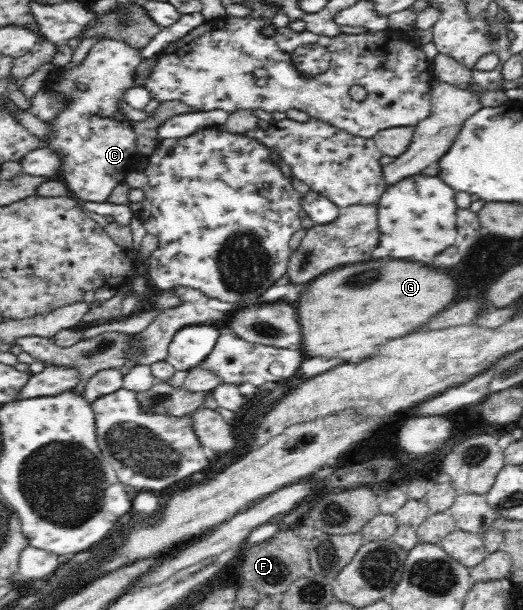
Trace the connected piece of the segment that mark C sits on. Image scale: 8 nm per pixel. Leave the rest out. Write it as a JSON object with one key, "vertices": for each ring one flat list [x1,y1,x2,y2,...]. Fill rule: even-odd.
{"vertices":[[105,38,97,41,90,48,86,58,79,66,65,71,59,71,59,67,57,67,56,72,51,74,52,79,47,83,49,89,65,93,71,102,55,121,49,123,52,132,44,144,49,144,49,147,53,147,65,155,61,180,67,184,66,187,75,194,76,198,81,198,85,202,105,202,115,187,123,183,127,174,135,170,138,165,141,152,136,145,136,136,130,125,131,121,116,108,116,102,123,99,125,90,137,86,135,68,141,63,138,52,139,50,127,46,124,42],[77,84,87,84,87,89,81,91,77,88]]}

